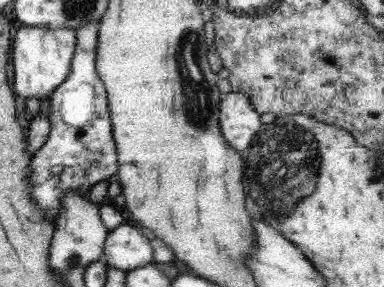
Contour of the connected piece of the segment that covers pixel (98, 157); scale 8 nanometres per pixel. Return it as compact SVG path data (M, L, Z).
M85 23L85 27L74 29L77 44L71 73L50 95L51 130L47 141L33 154L30 163L31 197L43 208L46 218L53 225L60 212L61 196L67 192L87 196L91 187L99 181L109 180L119 167L108 97L95 65L97 23Z

